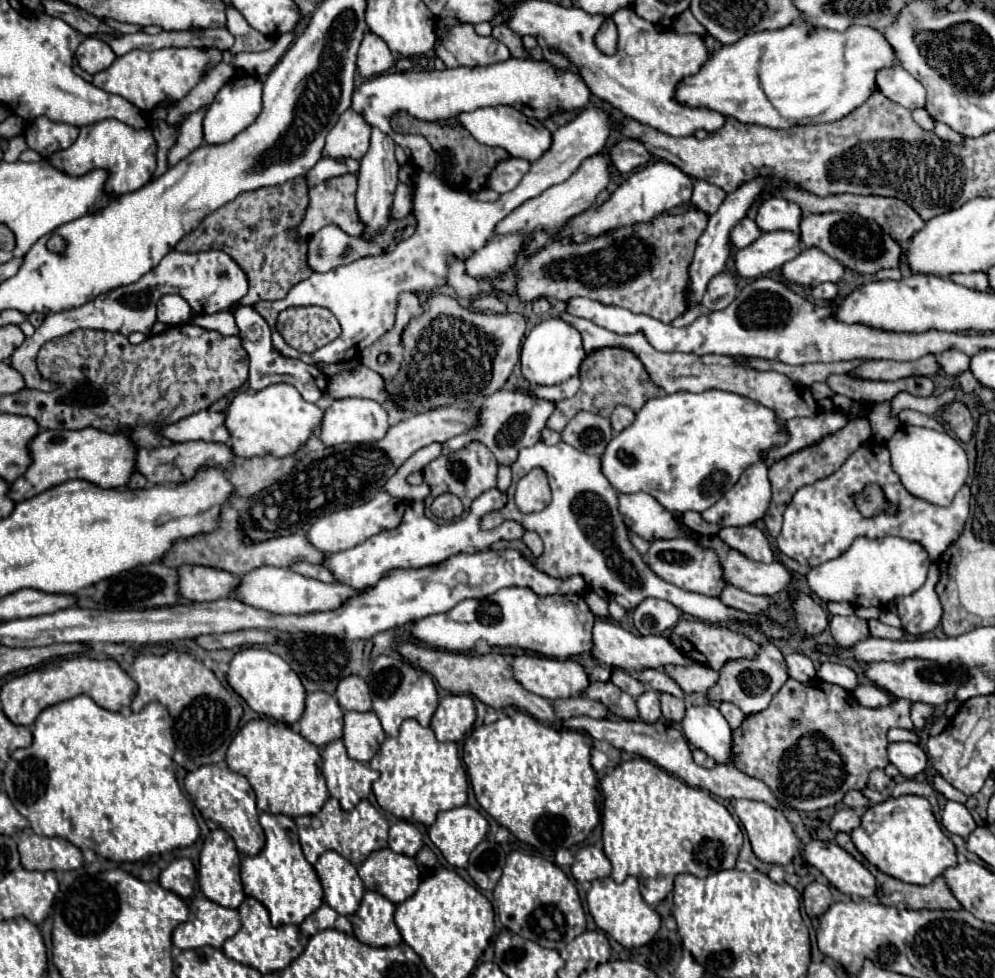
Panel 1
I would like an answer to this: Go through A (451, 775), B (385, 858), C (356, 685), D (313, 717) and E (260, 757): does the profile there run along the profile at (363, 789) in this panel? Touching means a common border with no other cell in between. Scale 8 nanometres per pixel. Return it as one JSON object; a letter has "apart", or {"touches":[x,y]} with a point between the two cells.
{"A":{"touches":[378,775]},"B":"apart","C":"apart","D":{"touches":[330,742]},"E":{"touches":[323,774]}}

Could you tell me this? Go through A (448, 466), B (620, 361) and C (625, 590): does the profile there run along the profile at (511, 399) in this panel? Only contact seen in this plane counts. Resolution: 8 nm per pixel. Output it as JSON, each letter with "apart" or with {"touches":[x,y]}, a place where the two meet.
{"A":{"touches":[479,442]},"B":{"touches":[549,415]},"C":{"touches":[522,448]}}

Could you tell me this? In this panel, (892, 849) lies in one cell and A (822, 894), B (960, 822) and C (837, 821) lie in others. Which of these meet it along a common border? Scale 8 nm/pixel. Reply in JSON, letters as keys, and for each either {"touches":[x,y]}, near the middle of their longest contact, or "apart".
{"A":"apart","B":{"touches":[941,826]},"C":{"touches":[859,823]}}

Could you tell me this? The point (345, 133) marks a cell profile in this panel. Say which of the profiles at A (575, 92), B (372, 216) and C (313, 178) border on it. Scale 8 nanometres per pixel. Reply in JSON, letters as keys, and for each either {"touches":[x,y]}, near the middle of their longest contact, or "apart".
{"A":{"touches":[362,117]},"B":{"touches":[368,145]},"C":{"touches":[341,158]}}

